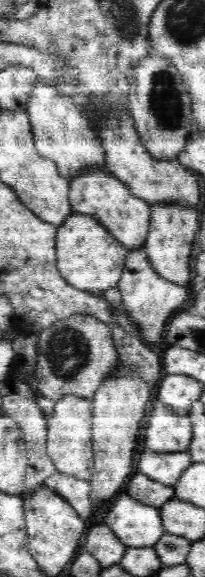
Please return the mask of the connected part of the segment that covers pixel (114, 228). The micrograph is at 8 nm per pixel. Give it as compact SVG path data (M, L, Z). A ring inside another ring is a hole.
M104 168L85 171L70 179L69 183L70 203L74 213L96 219L128 252L144 246L151 226L151 208L145 200L132 195L128 187L114 179Z

